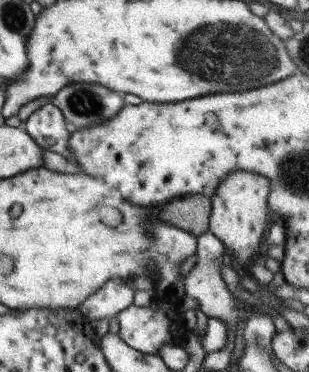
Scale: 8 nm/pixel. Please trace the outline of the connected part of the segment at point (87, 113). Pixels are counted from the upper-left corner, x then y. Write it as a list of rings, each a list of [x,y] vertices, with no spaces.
[[[68,84],[55,94],[53,104],[62,113],[68,125],[73,130],[78,130],[114,116],[116,111],[125,105],[121,96],[97,84]]]

